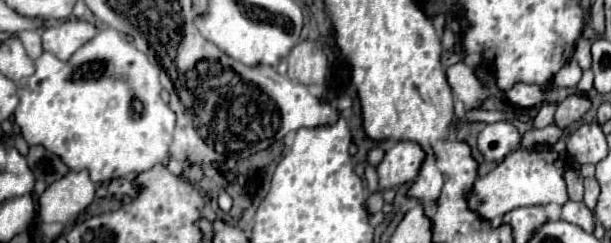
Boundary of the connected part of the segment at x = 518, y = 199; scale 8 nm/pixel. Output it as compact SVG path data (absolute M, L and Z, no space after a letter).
M536 147L532 151L516 149L514 153L506 155L504 161L492 173L476 181L468 205L488 221L508 213L510 209L524 205L548 205L548 203L564 205L568 201L564 171L566 171L566 157L556 151L550 151L550 147Z

